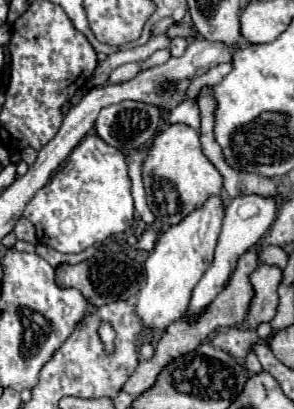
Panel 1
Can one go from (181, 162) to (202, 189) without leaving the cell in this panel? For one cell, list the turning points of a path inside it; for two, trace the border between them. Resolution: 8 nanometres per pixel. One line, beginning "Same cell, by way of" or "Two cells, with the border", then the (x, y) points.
Same cell, by way of (183, 181)

